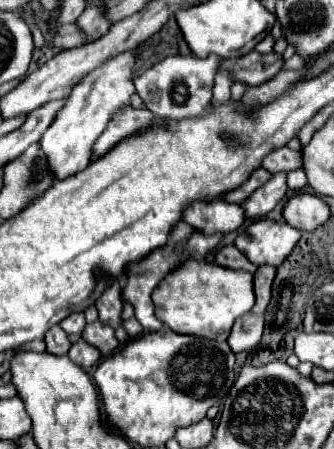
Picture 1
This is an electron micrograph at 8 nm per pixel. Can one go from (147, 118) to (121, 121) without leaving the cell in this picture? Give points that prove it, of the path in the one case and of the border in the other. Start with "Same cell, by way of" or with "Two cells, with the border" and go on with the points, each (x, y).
Same cell, by way of (129, 124)

